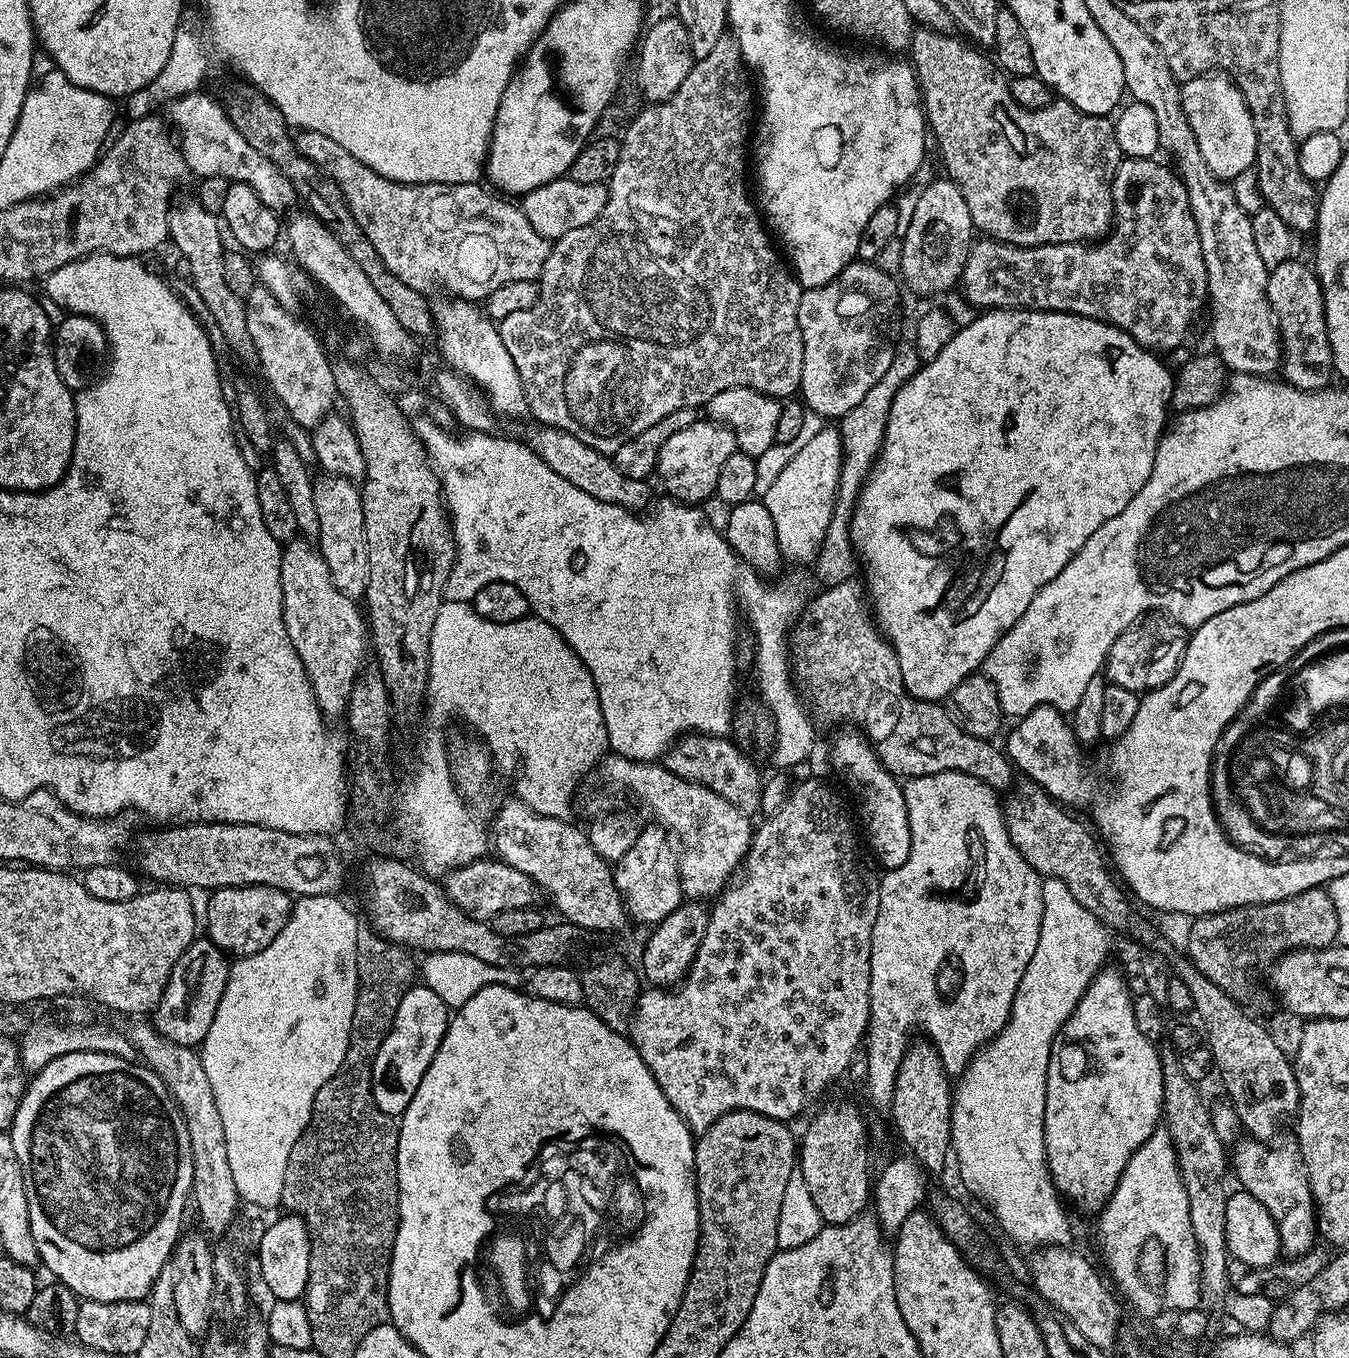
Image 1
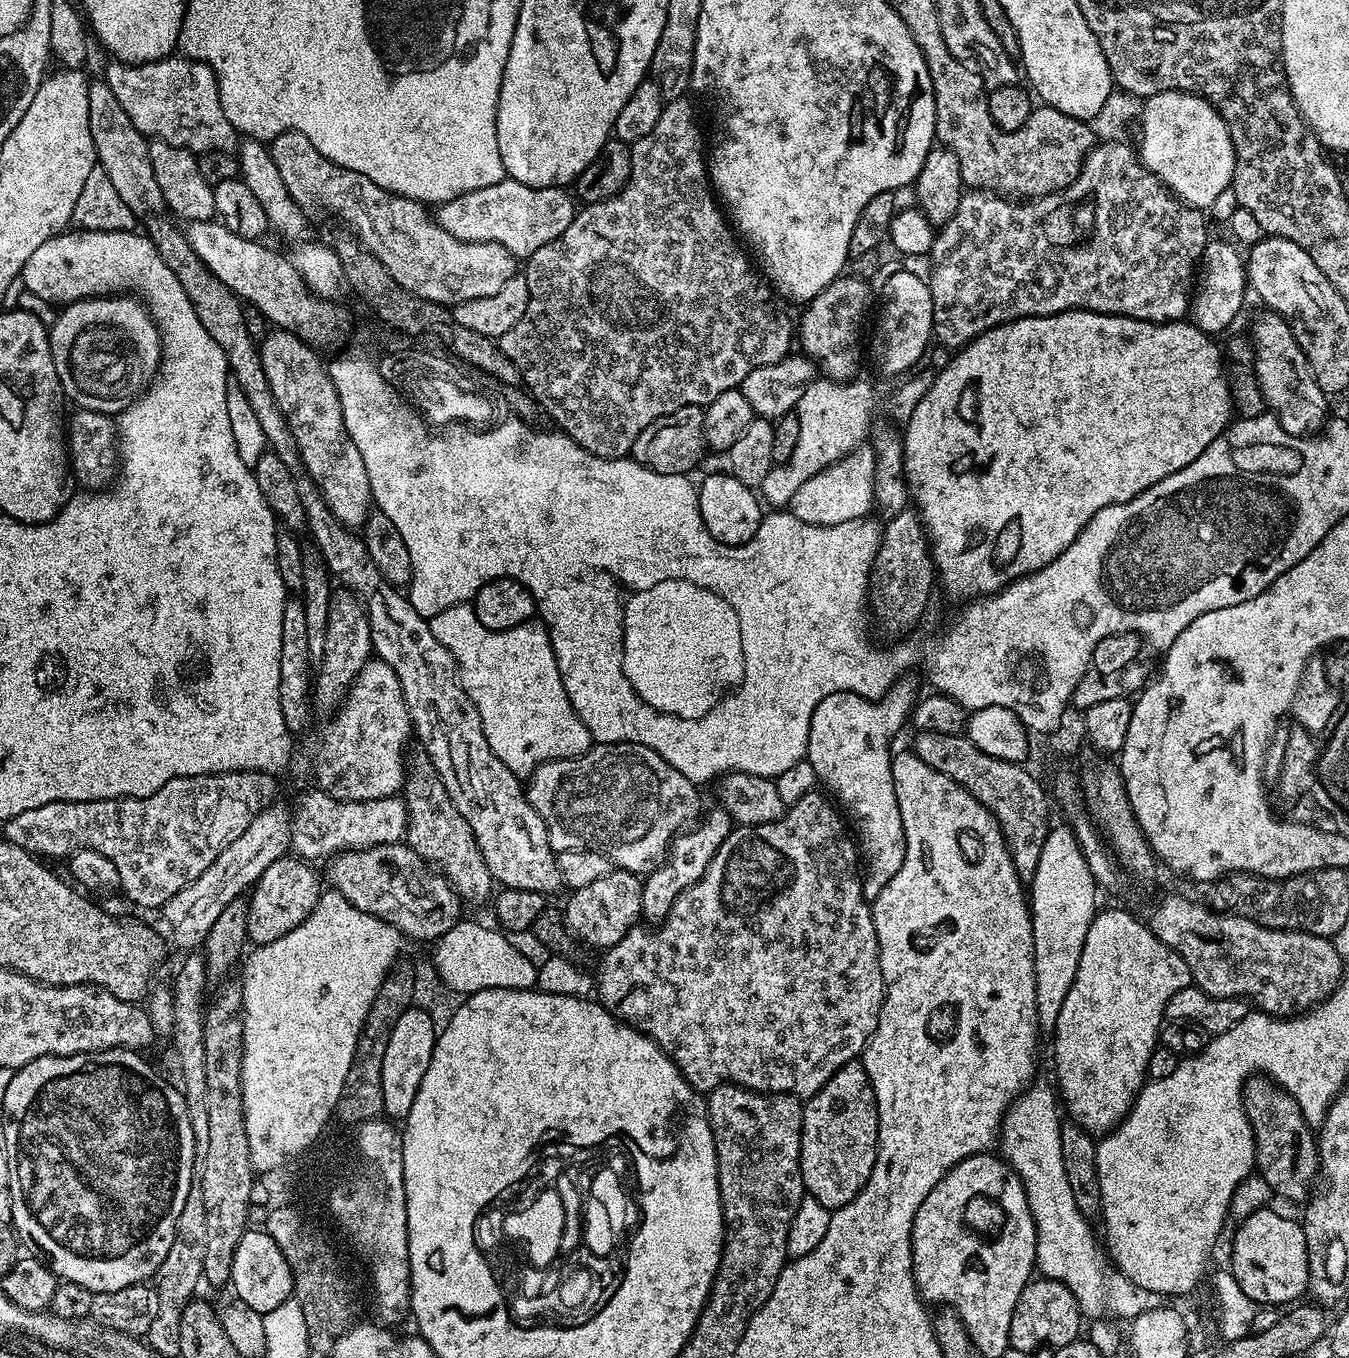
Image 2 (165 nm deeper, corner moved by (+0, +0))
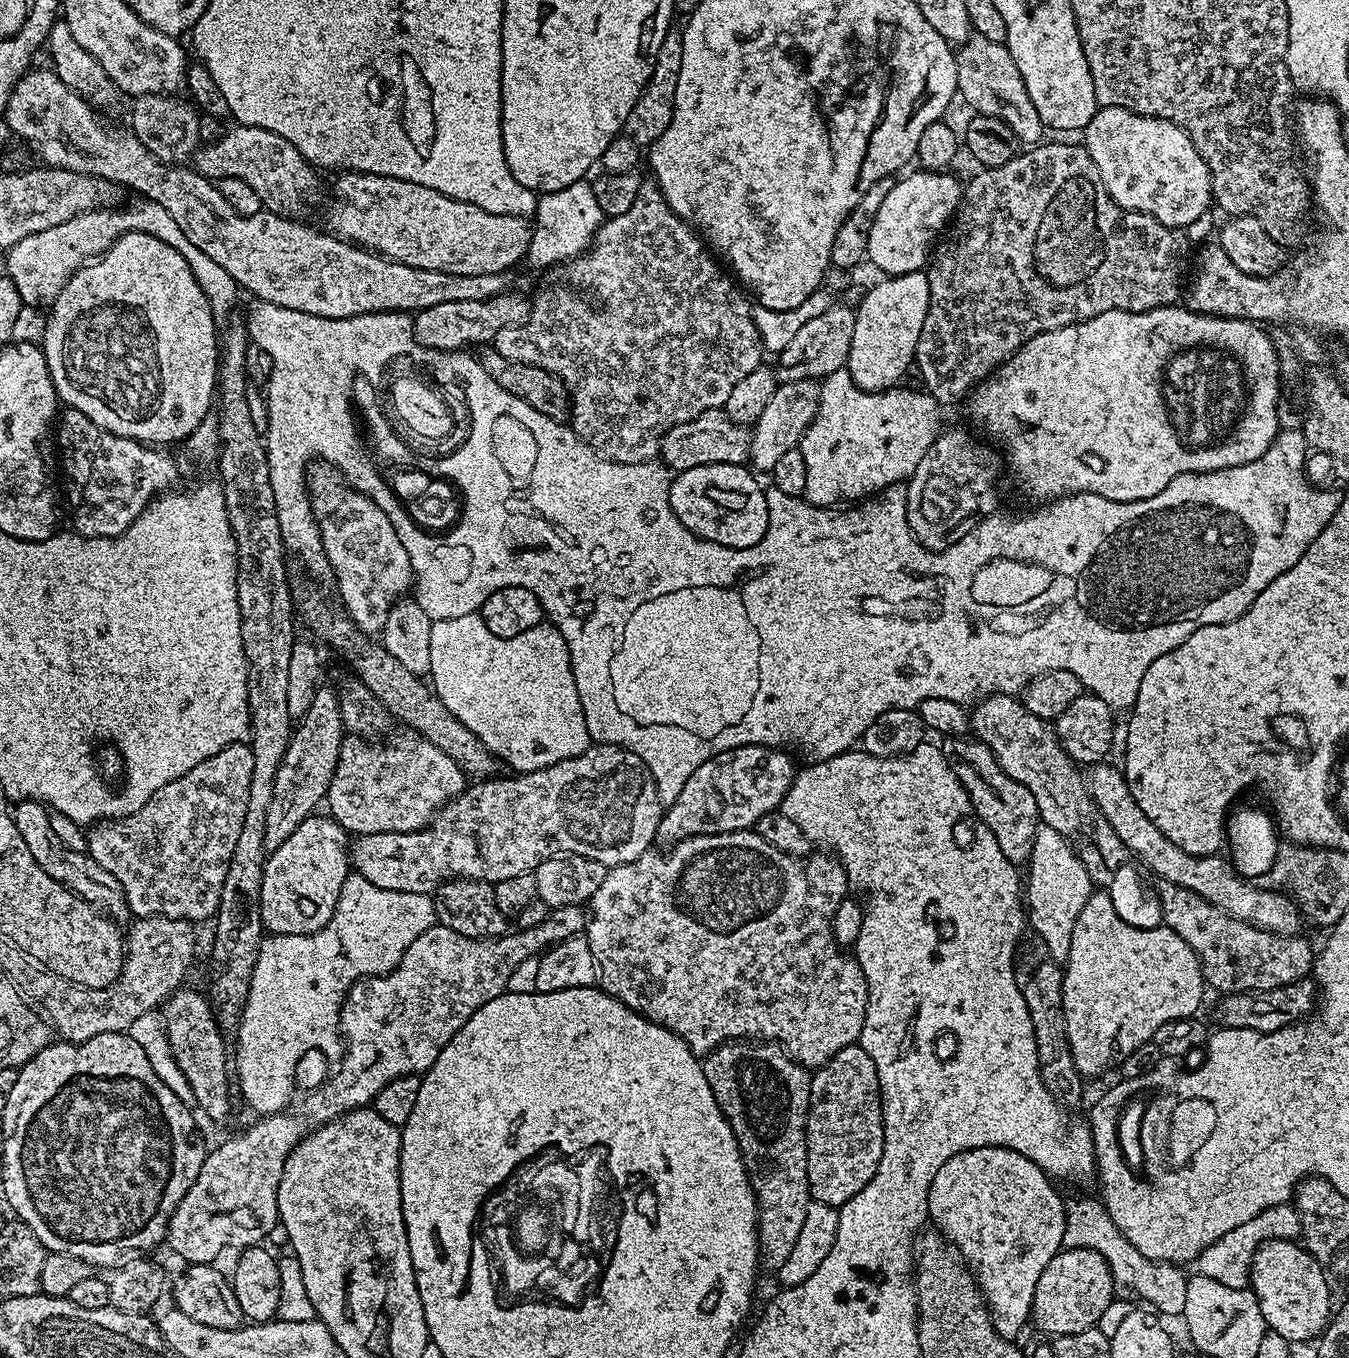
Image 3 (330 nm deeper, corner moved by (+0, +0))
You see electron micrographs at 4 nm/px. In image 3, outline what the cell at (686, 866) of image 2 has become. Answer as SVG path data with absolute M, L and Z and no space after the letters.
M748 743L746 746L717 752L714 758L702 762L702 766L698 766L698 770L690 774L686 786L682 786L682 794L678 794L678 798L674 798L674 802L663 809L656 840L668 844L664 846L672 846L679 841L689 840L692 836L713 836L723 832L743 832L751 829L763 816L777 811L786 790L790 790L798 768L797 765L792 765L792 760L788 756L791 755L785 749L767 748L764 743Z

